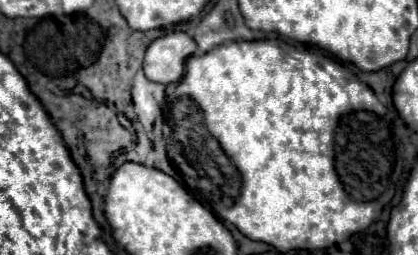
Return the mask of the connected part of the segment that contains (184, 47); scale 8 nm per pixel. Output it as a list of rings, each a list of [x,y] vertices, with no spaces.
[[[170,32],[156,38],[144,58],[144,74],[152,82],[178,82],[184,74],[184,62],[196,50],[196,42],[184,32]]]

